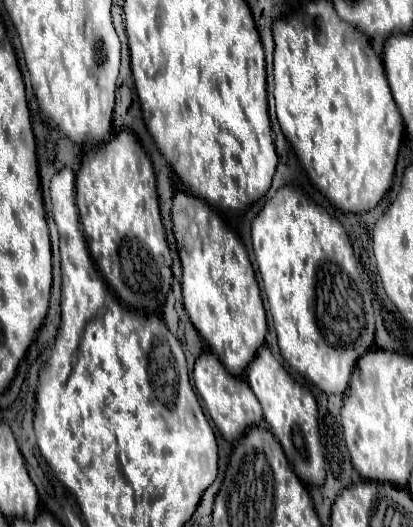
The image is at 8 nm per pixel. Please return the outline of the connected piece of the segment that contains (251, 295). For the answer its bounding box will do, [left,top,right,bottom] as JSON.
[172,190,268,378]

